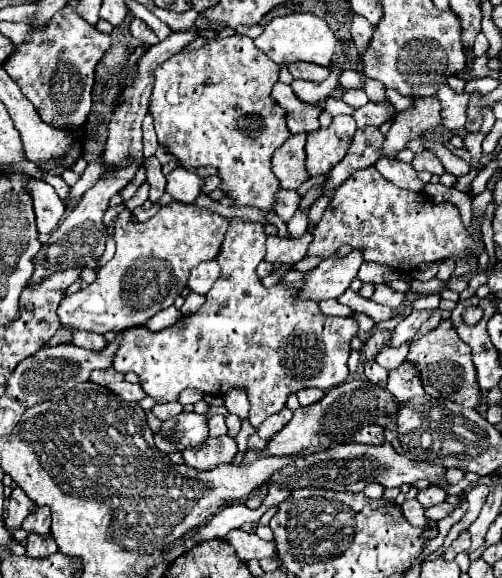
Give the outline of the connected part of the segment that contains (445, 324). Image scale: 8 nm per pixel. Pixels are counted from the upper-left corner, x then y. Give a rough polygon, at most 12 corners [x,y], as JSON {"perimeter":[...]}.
{"perimeter":[[451,319],[409,343],[427,395],[477,407],[471,349]]}

